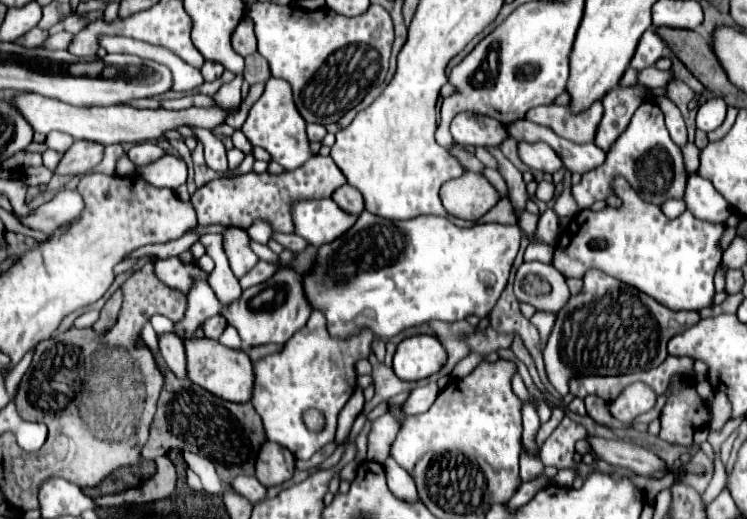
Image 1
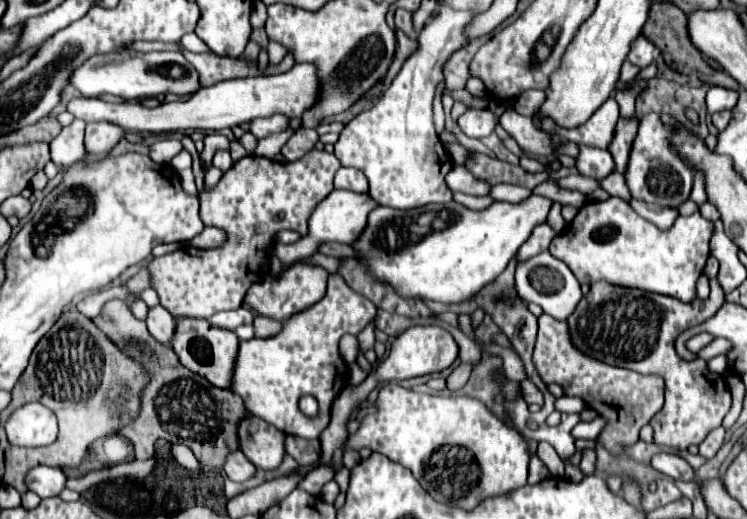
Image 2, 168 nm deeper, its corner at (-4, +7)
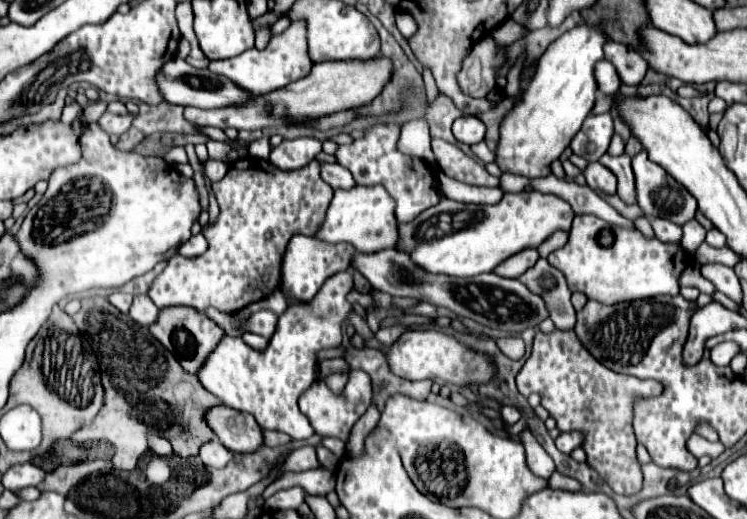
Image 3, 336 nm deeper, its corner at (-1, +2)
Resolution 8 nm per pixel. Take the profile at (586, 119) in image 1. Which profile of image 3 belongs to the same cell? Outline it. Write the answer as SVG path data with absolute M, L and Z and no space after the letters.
M591 115L583 123L583 129L573 137L571 149L575 155L587 161L599 161L601 155L607 153L613 137L613 115Z

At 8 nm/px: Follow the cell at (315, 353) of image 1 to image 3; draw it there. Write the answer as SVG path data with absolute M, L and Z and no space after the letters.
M337 273L323 283L313 301L305 305L289 305L285 313L279 315L277 331L271 337L267 349L257 351L247 343L243 343L241 337L225 335L223 341L219 341L215 353L211 353L211 357L207 359L207 365L203 365L203 369L199 371L199 381L203 383L205 389L215 393L227 407L251 413L261 429L287 433L295 441L309 439L315 431L309 419L299 411L297 399L317 381L317 353L327 347L337 347L343 341L343 323L349 319L349 313L353 313L353 305L347 301L347 293L351 291L351 287L353 287L351 273Z

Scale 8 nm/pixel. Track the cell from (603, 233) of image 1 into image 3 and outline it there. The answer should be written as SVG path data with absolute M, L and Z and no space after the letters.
M577 215L573 219L573 227L569 231L569 241L563 249L553 251L549 257L551 265L565 273L571 291L581 291L589 299L603 301L607 305L615 305L619 301L633 301L633 299L649 299L657 295L679 295L679 279L681 273L693 265L693 257L679 245L679 243L663 243L657 237L647 239L639 229L631 227L615 227L607 225L605 221L597 219L595 215Z

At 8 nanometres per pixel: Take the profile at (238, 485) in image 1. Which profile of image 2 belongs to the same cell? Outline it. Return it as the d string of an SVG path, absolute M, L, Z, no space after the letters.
M238 450L238 452L230 452L230 456L226 456L224 472L226 472L234 482L244 482L244 480L248 480L248 478L254 476L256 468L254 468L254 464Z

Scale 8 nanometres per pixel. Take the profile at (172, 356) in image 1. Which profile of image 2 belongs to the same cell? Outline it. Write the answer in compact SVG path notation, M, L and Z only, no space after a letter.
M160 304L150 306L148 316L146 316L146 324L148 324L150 334L156 340L160 340L162 344L170 344L170 338L174 334L174 318L170 316L170 312L166 312Z

